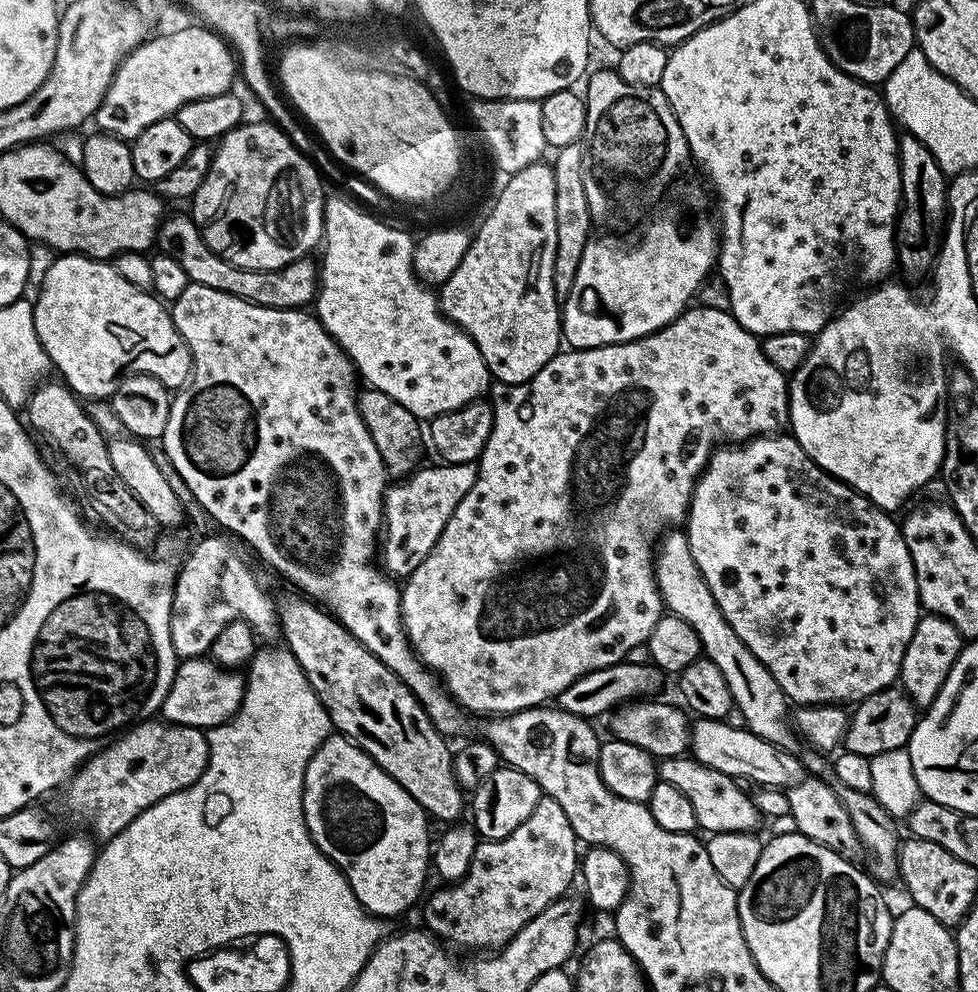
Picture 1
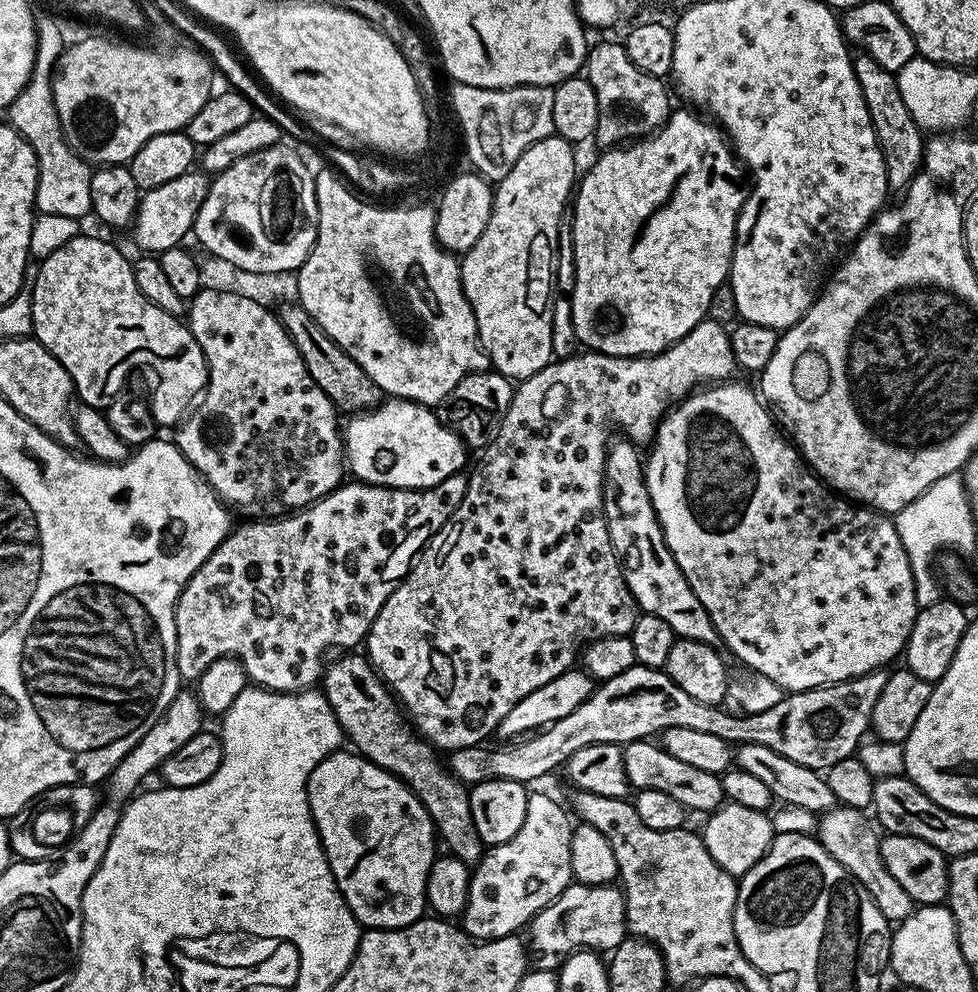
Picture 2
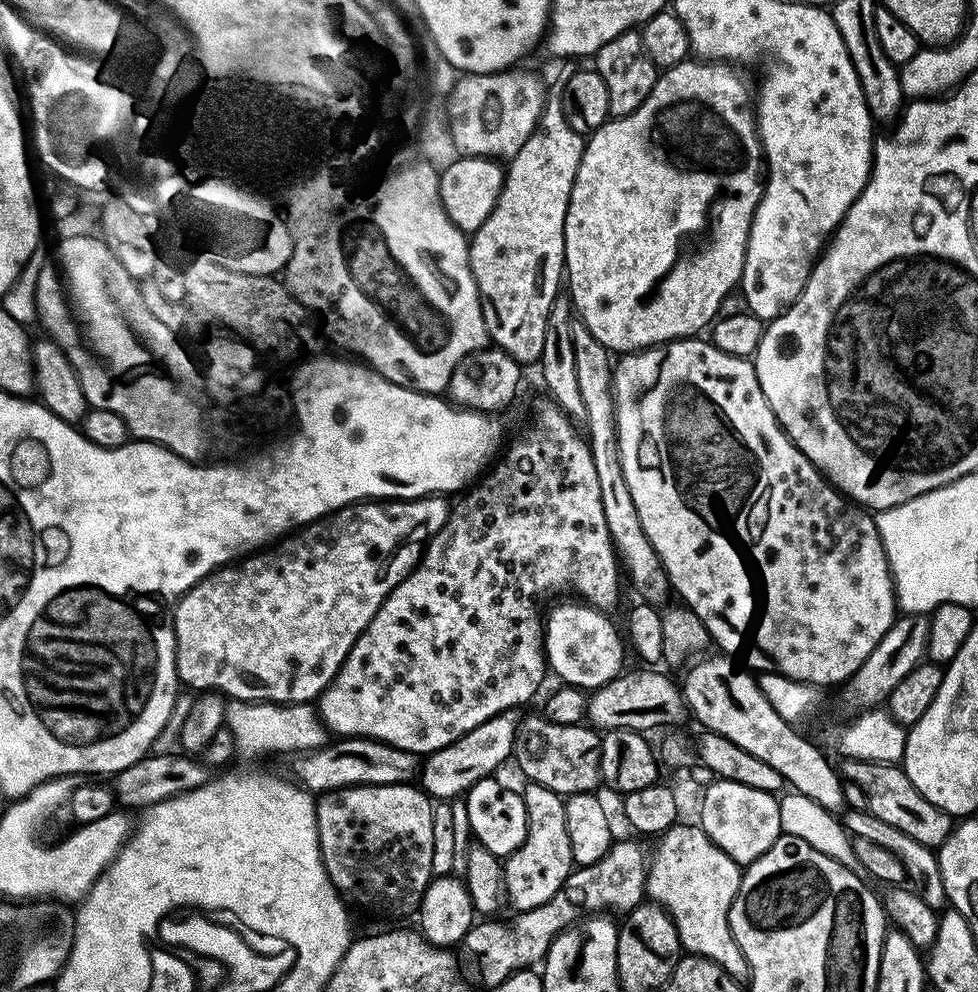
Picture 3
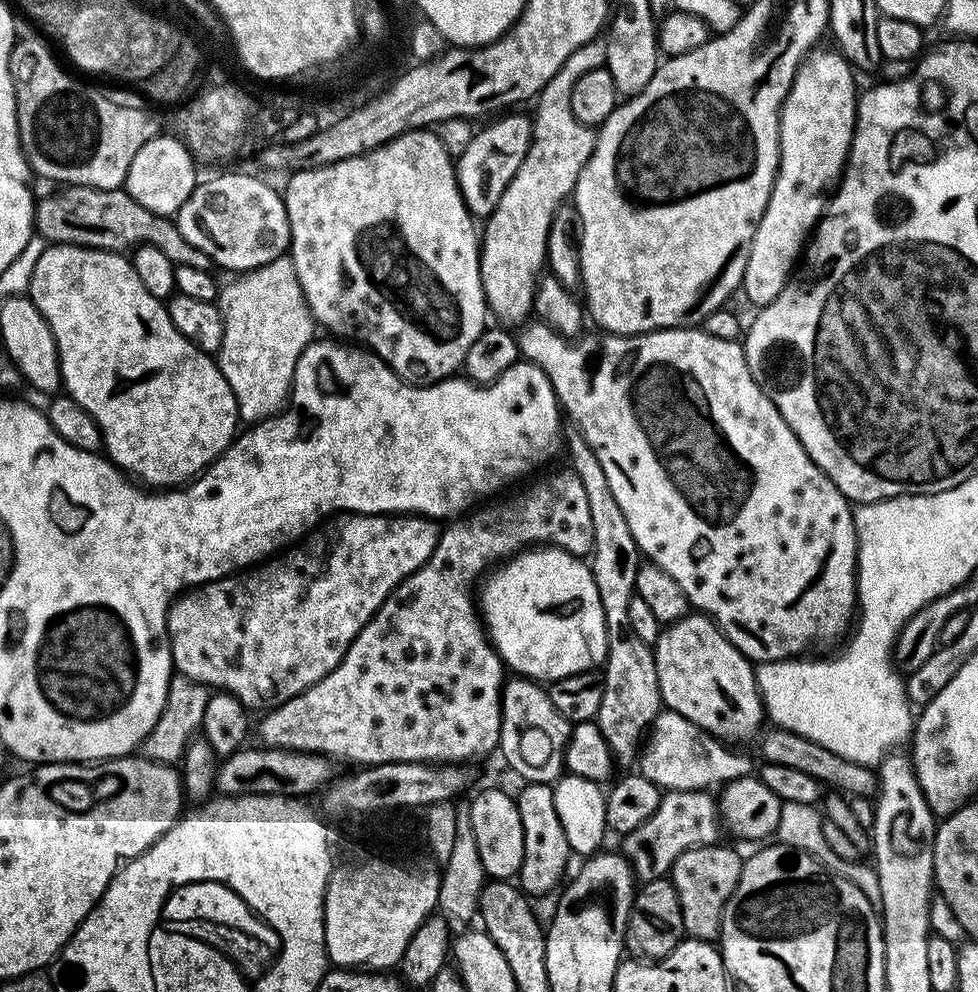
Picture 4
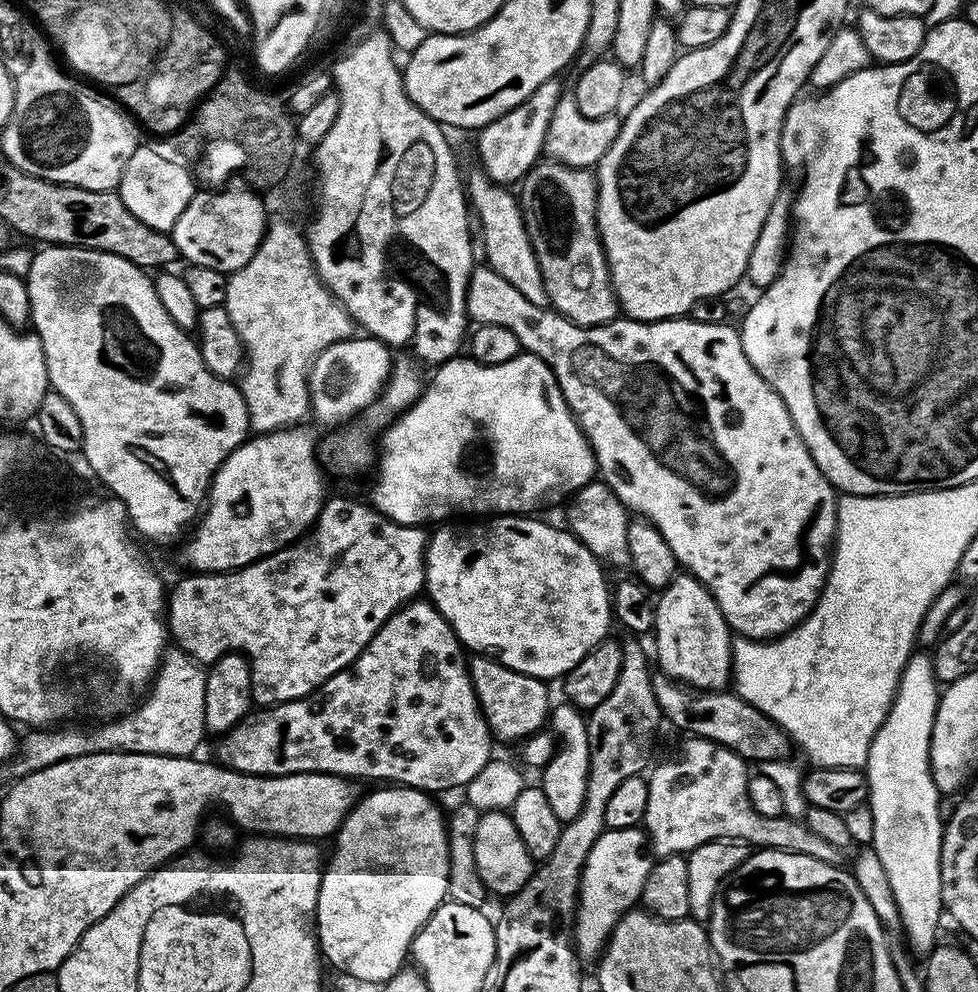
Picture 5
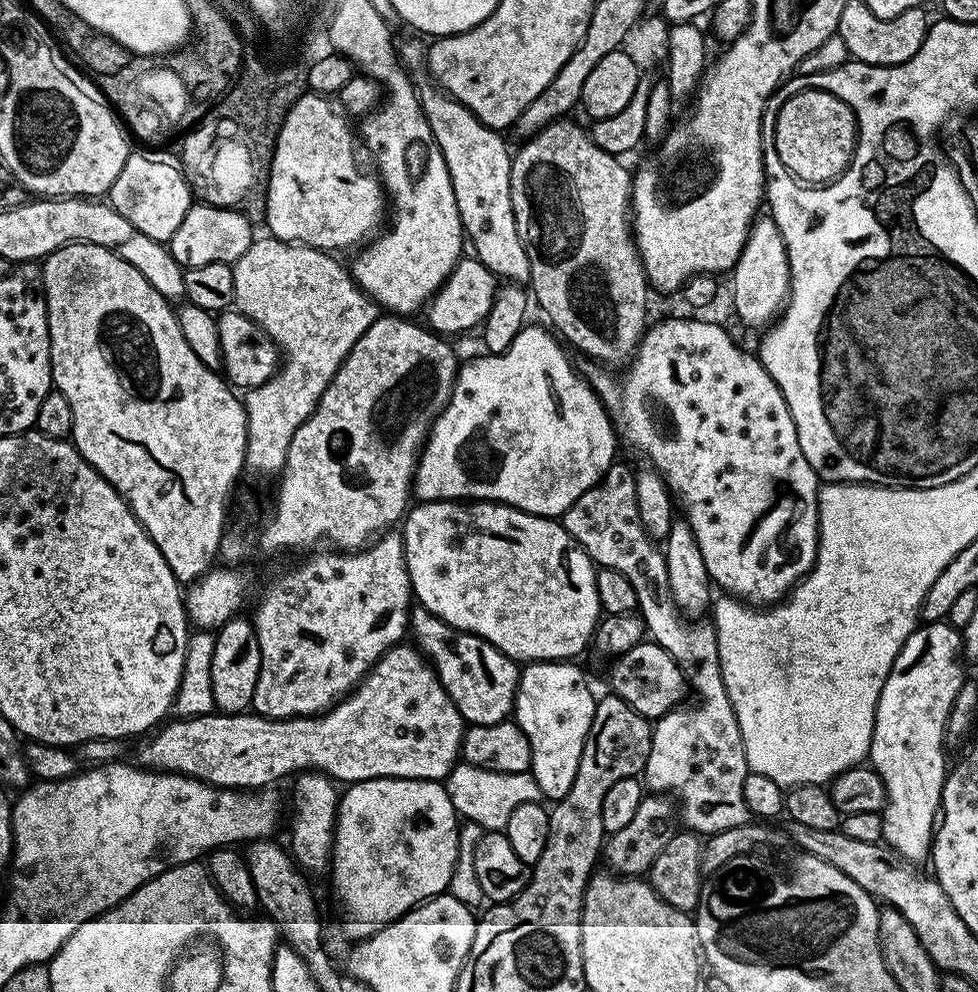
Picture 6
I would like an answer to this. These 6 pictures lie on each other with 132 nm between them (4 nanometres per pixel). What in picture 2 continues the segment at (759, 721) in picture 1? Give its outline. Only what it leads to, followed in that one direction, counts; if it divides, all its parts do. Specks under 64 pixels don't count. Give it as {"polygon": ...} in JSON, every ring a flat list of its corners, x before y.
{"polygon":[[627,438,615,440,607,445,604,457,602,520,606,525,607,543,609,540,620,555,618,568,624,574,626,586,636,599,639,611,662,618,679,639,715,645,718,637,714,622,702,602,698,602,698,594,690,590,690,582,678,570,678,562,674,562,674,554,670,554,664,541,662,526,646,490,641,449]]}

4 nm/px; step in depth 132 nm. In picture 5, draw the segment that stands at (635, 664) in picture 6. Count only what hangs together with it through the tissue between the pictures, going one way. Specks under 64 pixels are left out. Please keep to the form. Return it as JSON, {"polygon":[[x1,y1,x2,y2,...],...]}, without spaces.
{"polygon":[[663,674,653,675,652,685,654,686,654,696,658,698,661,717,667,723,669,720,674,727,681,728,684,734,713,740,715,744,721,744,730,750,734,750,739,756,749,762,755,762,755,760,757,762,786,760,793,755,791,752,794,752,794,745,789,736,769,716,762,714,762,710,750,706,750,702,746,702,742,697,737,696,735,691,689,688,687,684,679,680,673,680,672,677]]}

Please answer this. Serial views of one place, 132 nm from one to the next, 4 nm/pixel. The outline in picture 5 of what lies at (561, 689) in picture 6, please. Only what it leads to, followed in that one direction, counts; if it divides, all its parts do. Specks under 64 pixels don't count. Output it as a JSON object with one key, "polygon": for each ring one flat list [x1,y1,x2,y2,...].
{"polygon":[[567,702,553,707,550,712,550,728,557,737,564,739,564,745,557,747,542,769,544,777,538,780,539,787,544,789,546,798,562,822,573,820,586,802,586,782,590,766,590,746,588,745,588,721,581,709]]}

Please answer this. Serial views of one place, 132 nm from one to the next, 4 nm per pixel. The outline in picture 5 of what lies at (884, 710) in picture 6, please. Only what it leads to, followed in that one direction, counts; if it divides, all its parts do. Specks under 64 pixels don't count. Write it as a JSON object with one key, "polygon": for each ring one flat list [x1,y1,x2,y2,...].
{"polygon":[[913,654,900,679,900,689,896,691,894,702,878,730,874,742,870,742,870,754,866,765,868,778,868,799,866,801,874,814,874,838,871,848,878,854,886,874,890,877,890,890,894,890,894,902,898,902,900,925,906,932,909,944,916,952,927,954,936,947,936,927,940,924,940,912,945,911,940,881,940,851,944,841,945,821,940,820,940,800,942,794,934,786,930,770,930,738,936,717,936,708,940,705,941,689,934,670,932,656]]}

